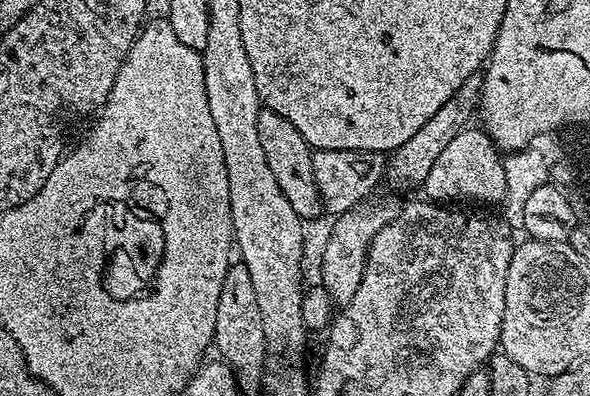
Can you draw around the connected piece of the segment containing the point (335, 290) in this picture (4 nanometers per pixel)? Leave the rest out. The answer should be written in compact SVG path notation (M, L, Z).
M375 197L370 201L358 203L352 211L343 211L334 216L335 224L327 235L323 256L319 259L318 278L335 305L353 301L353 293L357 293L357 285L361 285L361 273L365 273L369 245L373 237L377 237L377 233L381 233L381 229L385 229L385 225L389 225L393 217L397 217L400 206L400 200Z

